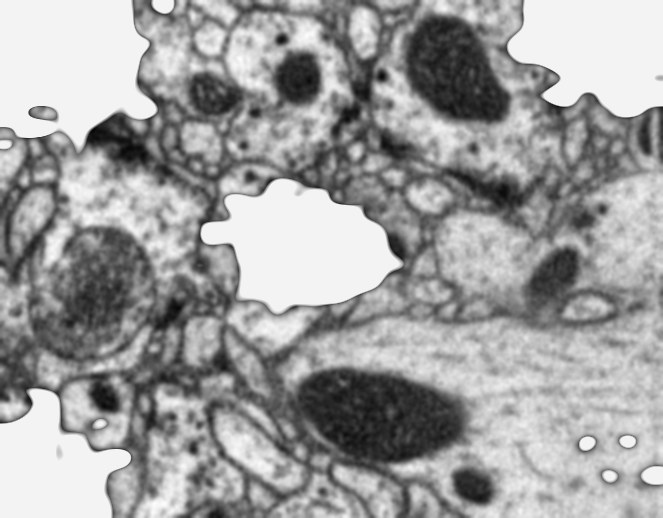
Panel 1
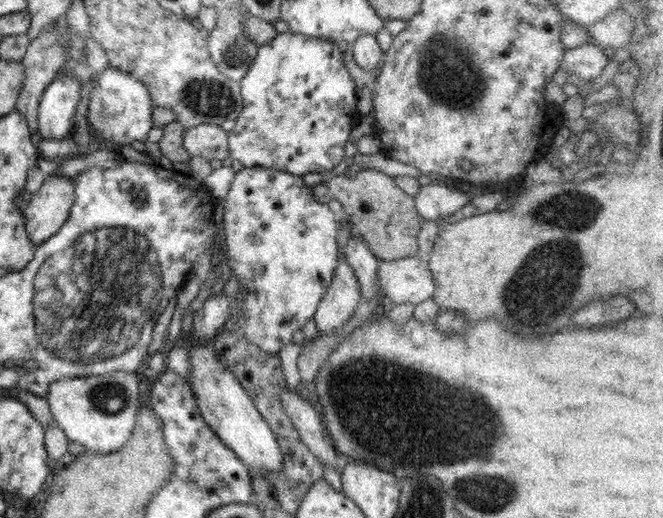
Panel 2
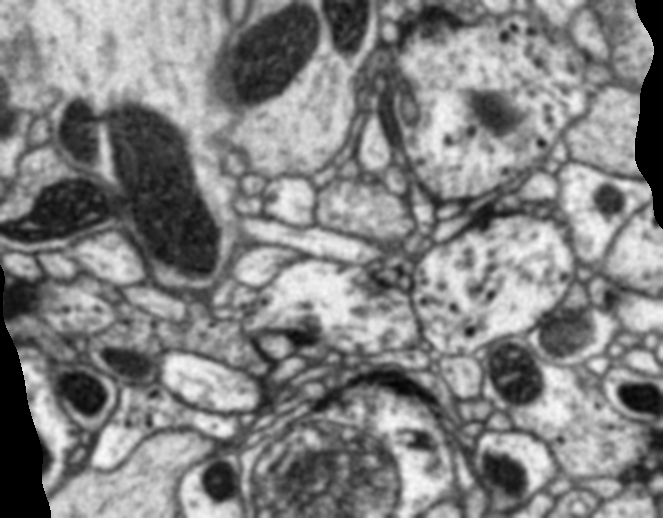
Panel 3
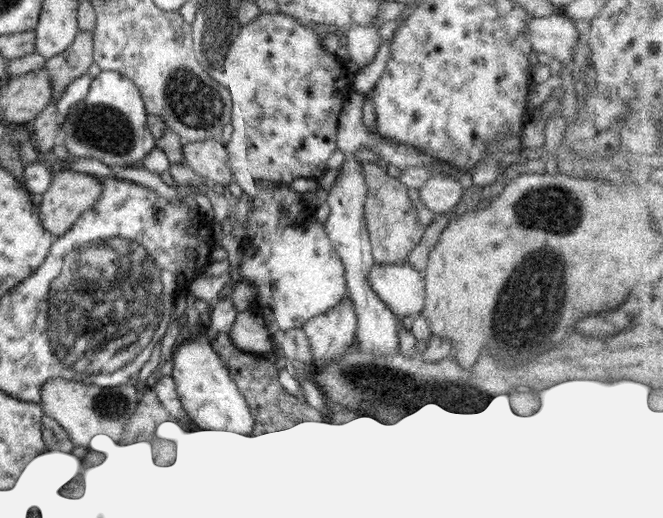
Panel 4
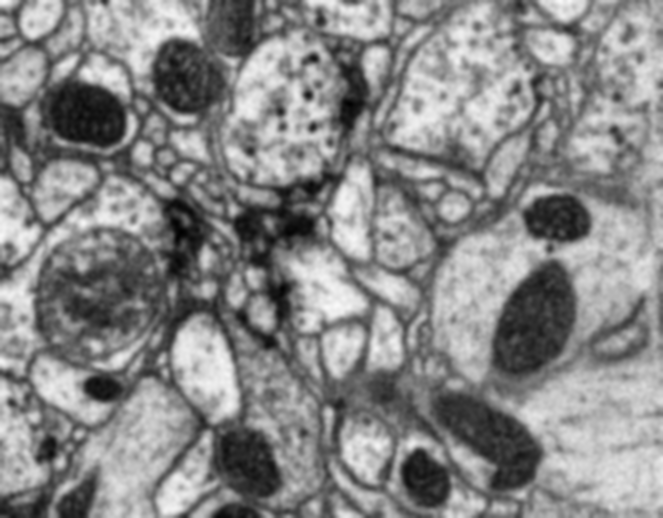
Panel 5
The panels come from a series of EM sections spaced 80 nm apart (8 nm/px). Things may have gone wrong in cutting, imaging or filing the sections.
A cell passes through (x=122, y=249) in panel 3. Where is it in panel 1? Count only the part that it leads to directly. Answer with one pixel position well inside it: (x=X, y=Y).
(x=384, y=498)

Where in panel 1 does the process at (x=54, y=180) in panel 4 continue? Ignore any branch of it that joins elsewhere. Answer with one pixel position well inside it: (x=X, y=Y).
(x=33, y=212)

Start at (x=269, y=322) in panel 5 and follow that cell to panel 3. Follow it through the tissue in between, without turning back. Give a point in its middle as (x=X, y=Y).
(x=276, y=345)

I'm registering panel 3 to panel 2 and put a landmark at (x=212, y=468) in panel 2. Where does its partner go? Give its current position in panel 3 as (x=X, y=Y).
(x=149, y=409)

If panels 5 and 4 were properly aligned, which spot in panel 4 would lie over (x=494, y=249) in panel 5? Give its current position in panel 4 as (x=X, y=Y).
(x=485, y=241)

